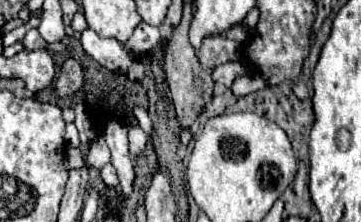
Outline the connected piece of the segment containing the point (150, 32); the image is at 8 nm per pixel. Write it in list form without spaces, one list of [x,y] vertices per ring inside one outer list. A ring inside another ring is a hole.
[[[140,23],[134,31],[134,35],[126,41],[126,49],[130,55],[142,55],[152,51],[160,43],[160,29],[152,27],[148,23]]]

